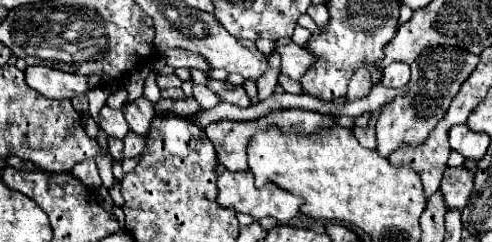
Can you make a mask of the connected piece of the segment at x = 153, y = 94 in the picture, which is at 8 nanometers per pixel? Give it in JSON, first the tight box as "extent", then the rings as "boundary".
{"extent":[143,71,161,104],"boundary":[[[152,71],[145,80],[143,96],[145,96],[153,104],[157,103],[159,99],[161,99],[160,89],[156,83],[156,75]]]}

